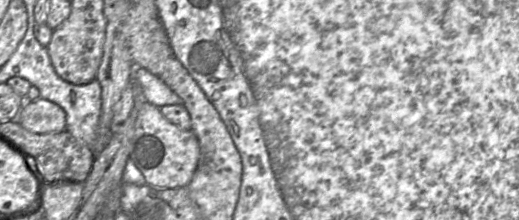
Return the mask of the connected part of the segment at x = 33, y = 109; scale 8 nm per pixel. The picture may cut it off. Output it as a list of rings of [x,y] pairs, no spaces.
[[[42,98],[26,101],[16,119],[23,128],[36,134],[66,130],[65,111],[56,103]]]

